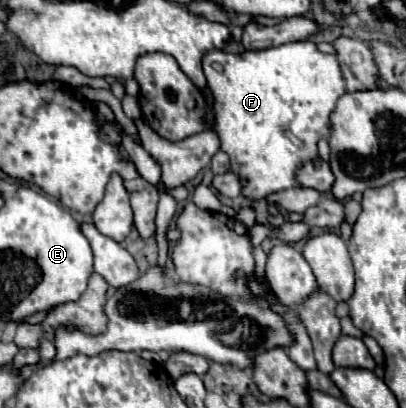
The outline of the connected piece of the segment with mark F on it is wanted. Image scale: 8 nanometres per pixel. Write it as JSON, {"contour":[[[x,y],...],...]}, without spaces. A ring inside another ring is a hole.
{"contour":[[[292,41],[272,49],[244,53],[214,49],[204,53],[202,69],[214,95],[214,131],[220,137],[222,151],[230,155],[230,169],[240,173],[240,177],[248,177],[248,189],[244,189],[244,195],[248,199],[264,199],[272,191],[296,187],[296,167],[318,157],[316,143],[320,137],[328,137],[328,115],[340,93],[346,91],[336,55],[320,53],[310,41]]]}

